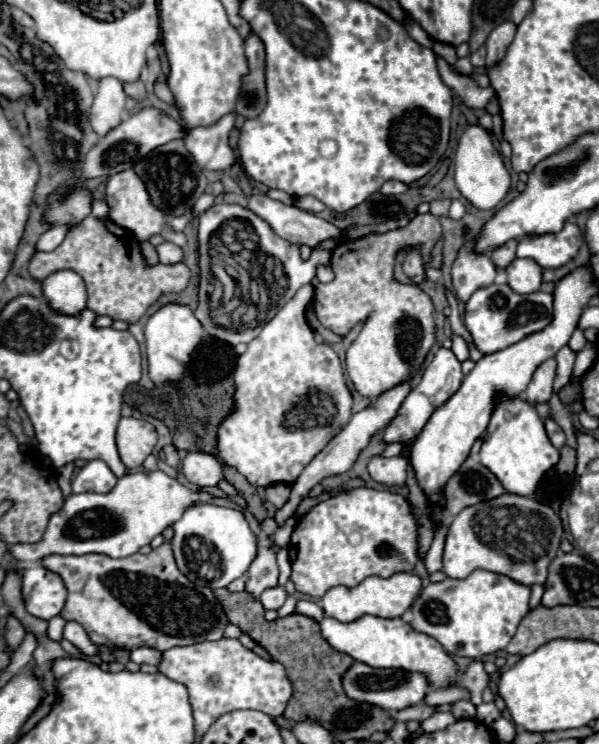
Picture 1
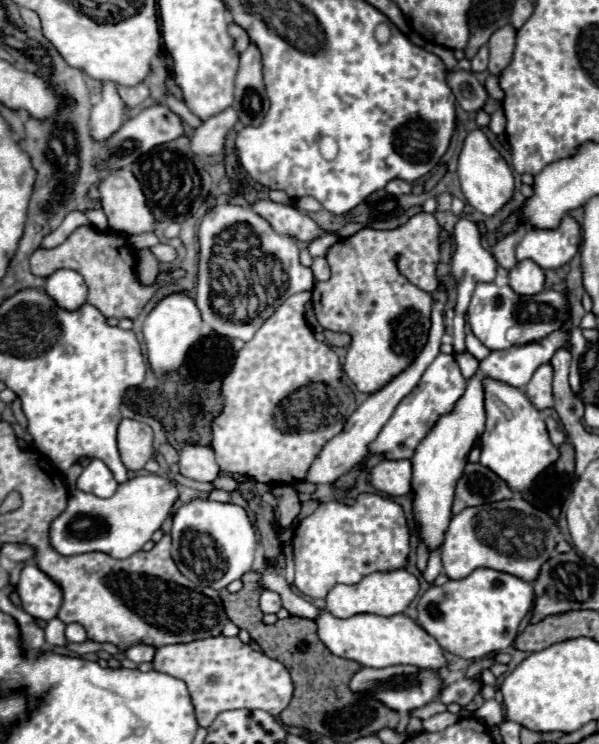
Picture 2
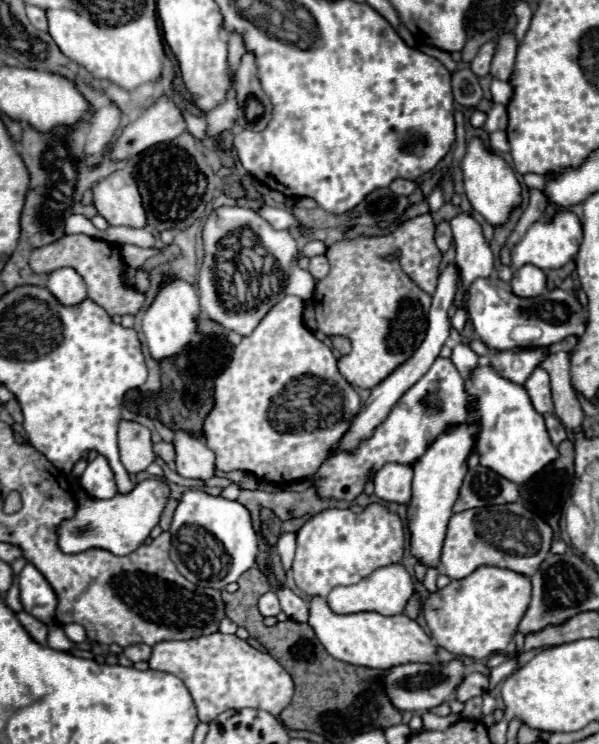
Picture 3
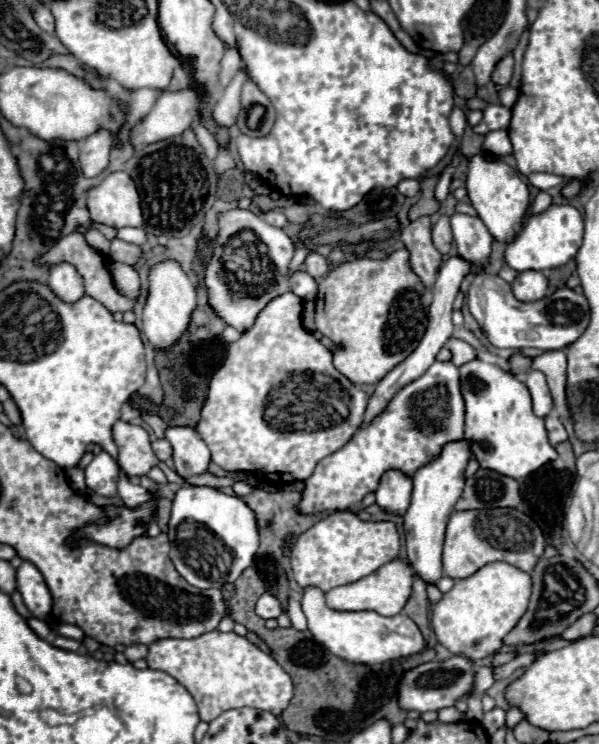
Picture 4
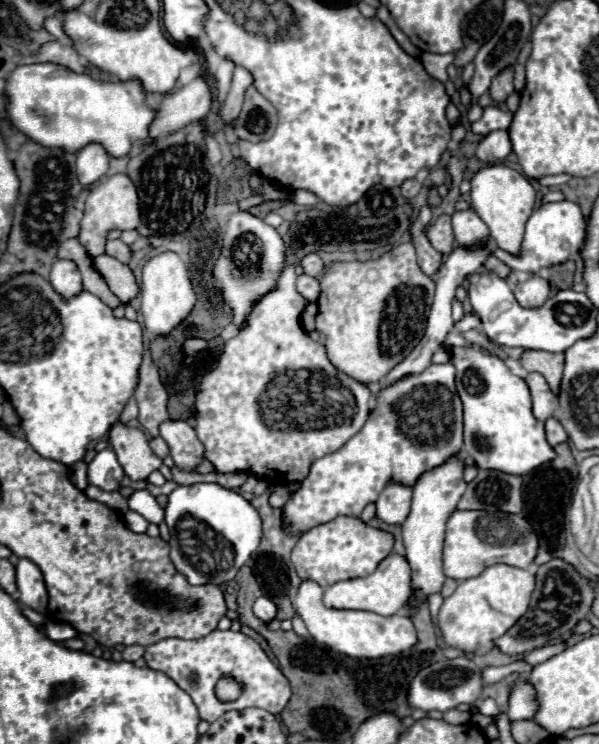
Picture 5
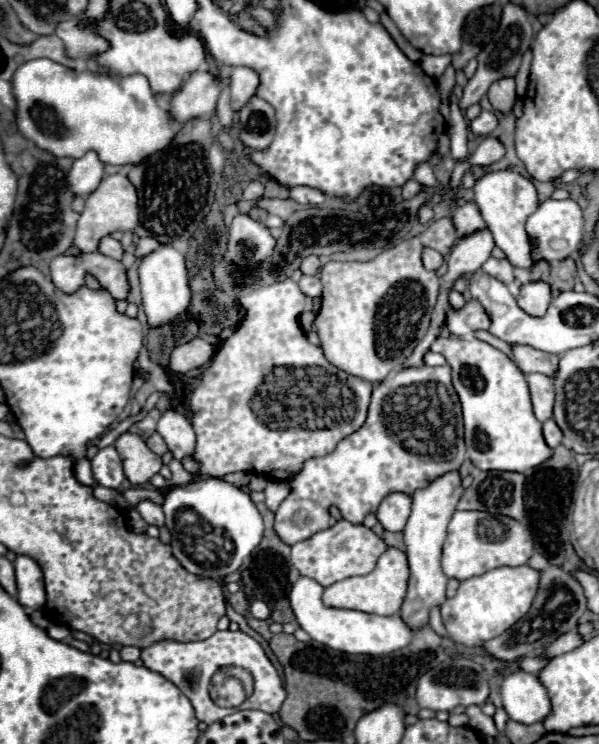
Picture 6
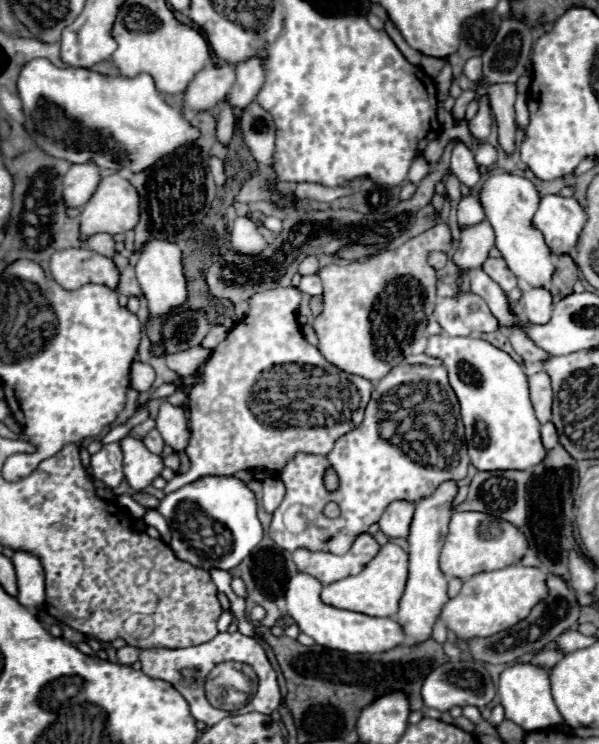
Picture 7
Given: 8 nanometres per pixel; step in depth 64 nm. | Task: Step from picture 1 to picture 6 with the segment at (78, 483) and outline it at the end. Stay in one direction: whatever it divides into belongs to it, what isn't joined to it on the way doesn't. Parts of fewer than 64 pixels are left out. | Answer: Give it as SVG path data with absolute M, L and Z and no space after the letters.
M114 446L102 448L92 458L92 476L100 486L106 486L106 488L118 488L122 484L124 470Z

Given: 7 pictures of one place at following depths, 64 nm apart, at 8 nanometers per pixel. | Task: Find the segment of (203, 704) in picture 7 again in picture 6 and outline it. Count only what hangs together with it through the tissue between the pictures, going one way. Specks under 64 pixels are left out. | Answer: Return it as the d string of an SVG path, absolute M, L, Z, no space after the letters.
M224 630L224 632L214 632L210 638L206 640L198 640L198 642L176 642L176 640L162 640L156 642L148 648L142 650L142 662L146 668L166 676L168 680L172 680L192 702L194 710L196 710L196 718L206 722L208 726L214 724L216 720L224 718L226 714L234 712L236 708L220 708L212 702L208 686L210 680L214 676L214 672L222 666L240 666L246 672L252 674L254 680L254 692L250 698L246 698L238 708L246 710L262 710L268 714L276 714L282 706L282 702L286 700L286 688L282 684L282 678L278 676L276 668L272 666L272 662L268 660L266 652L262 650L262 646L248 634L244 632L232 632L232 630Z

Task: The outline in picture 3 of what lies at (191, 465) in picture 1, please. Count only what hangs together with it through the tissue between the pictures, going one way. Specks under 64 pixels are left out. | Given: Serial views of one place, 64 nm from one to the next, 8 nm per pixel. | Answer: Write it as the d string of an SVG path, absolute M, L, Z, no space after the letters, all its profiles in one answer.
M176 432L176 472L184 478L208 480L214 476L214 452L206 446L204 438L194 438L186 432Z

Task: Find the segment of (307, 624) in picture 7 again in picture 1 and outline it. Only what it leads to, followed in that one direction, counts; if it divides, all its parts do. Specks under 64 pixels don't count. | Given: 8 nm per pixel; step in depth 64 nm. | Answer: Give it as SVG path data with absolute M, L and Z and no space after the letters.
M326 616L320 622L320 628L322 628L322 636L328 640L332 648L350 654L354 660L364 662L372 668L400 668L408 672L422 672L430 688L444 688L454 684L454 676L458 672L456 662L444 652L444 648L434 638L414 632L402 618L386 620L376 616L362 616L356 622L342 624Z

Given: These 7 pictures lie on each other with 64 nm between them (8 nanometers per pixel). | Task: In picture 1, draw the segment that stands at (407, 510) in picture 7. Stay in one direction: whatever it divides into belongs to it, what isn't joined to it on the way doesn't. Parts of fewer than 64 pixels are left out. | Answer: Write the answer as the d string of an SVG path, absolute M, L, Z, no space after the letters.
M372 456L368 462L368 472L376 482L382 484L404 484L406 482L406 460L404 458L384 458Z

